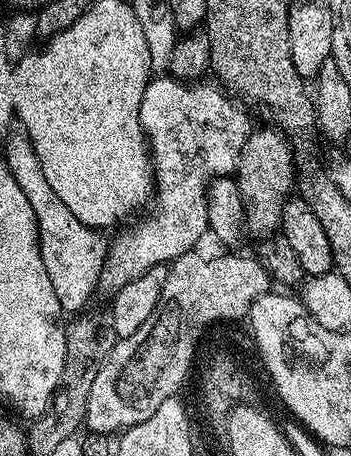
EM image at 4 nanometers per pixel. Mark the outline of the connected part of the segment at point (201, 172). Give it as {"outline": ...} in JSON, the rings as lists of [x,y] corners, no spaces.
{"outline":[[[156,77],[149,82],[148,88],[142,93],[140,124],[144,126],[144,137],[148,140],[148,149],[152,157],[154,198],[144,213],[148,215],[141,214],[131,224],[133,227],[129,231],[121,230],[121,235],[111,240],[115,250],[112,259],[107,256],[104,258],[104,268],[100,274],[101,287],[110,288],[124,283],[129,275],[138,275],[147,265],[155,263],[158,259],[167,259],[171,255],[180,256],[181,253],[193,250],[199,244],[196,242],[203,235],[209,234],[208,185],[217,177],[231,176],[239,168],[240,154],[244,148],[245,132],[232,132],[232,127],[240,123],[241,108],[236,108],[235,105],[237,106],[219,86],[211,87],[208,81],[181,81],[171,77]]]}

